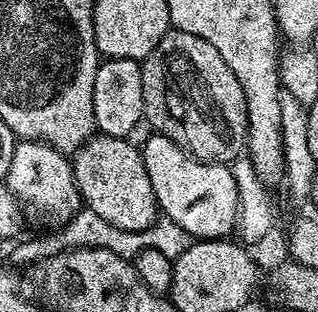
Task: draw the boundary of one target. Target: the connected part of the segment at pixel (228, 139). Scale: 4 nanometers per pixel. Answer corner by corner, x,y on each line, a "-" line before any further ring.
172,28
141,65
143,113
154,133
165,135
203,162
231,164
246,151
245,92
209,40

